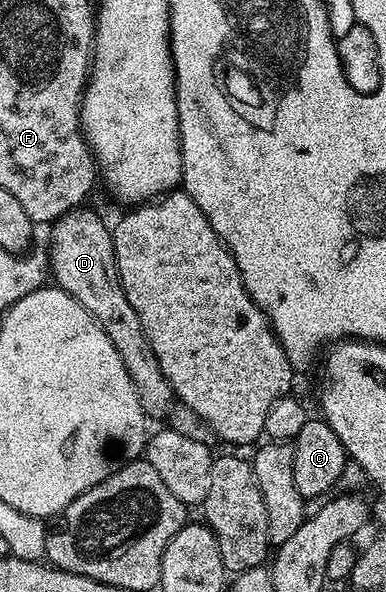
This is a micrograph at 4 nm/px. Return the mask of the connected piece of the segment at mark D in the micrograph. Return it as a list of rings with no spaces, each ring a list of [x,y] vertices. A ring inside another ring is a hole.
[[[86,209],[70,210],[53,223],[51,230],[54,231],[50,234],[48,245],[48,266],[53,281],[68,291],[98,321],[100,328],[104,328],[108,340],[112,340],[116,352],[120,352],[120,360],[124,360],[128,376],[132,376],[132,384],[136,384],[136,396],[147,419],[169,419],[176,407],[174,389],[160,368],[160,360],[156,360],[156,352],[152,352],[152,344],[148,344],[148,336],[144,336],[140,316],[132,304],[128,304],[124,284],[120,284],[111,227],[102,223],[100,215]]]

